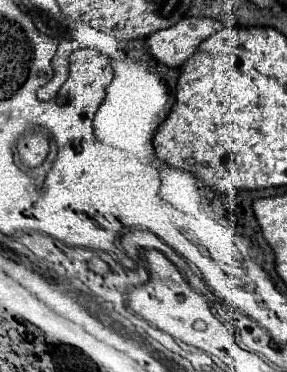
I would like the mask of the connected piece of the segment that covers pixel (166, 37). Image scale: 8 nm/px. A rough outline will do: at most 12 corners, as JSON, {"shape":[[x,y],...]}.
{"shape":[[182,18],[146,38],[150,52],[180,68],[202,40],[226,28],[210,18]]}

